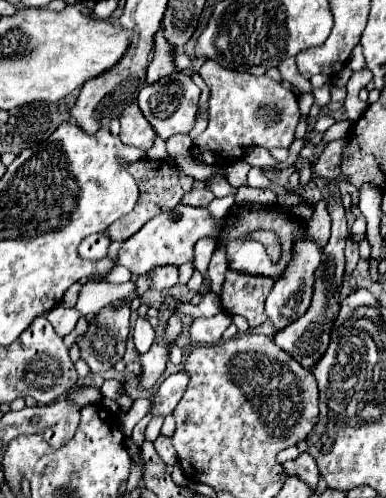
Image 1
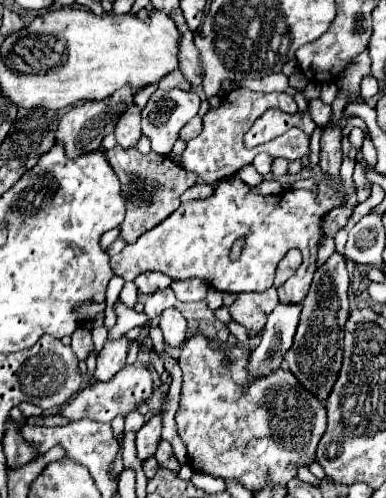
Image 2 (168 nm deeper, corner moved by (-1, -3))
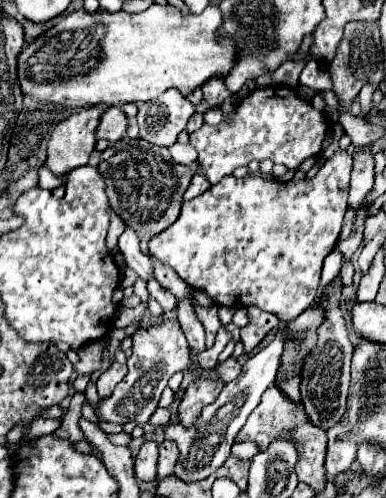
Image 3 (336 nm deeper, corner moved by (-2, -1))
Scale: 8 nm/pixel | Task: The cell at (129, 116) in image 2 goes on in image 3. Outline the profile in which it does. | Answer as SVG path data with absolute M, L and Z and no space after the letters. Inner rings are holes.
M109 106L101 120L99 120L99 128L95 130L95 136L101 140L107 140L111 144L115 144L117 140L121 140L127 132L127 116L121 112L119 106Z

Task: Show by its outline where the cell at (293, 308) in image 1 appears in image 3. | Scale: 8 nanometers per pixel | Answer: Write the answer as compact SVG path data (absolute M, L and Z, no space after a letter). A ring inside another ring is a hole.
M283 326L279 330L279 334L275 336L275 340L265 350L251 356L245 362L239 378L235 378L233 382L223 386L219 398L215 402L207 404L207 408L203 408L203 412L199 414L199 420L191 428L181 428L181 424L171 424L165 430L165 436L169 440L177 442L177 448L181 454L175 464L175 472L173 472L175 478L179 478L183 482L197 482L197 480L211 476L217 468L223 466L223 462L231 454L231 446L235 442L235 436L239 434L239 430L247 422L247 416L259 404L263 392L273 384L273 380L277 376L281 354L283 354L285 334L287 334L287 328Z

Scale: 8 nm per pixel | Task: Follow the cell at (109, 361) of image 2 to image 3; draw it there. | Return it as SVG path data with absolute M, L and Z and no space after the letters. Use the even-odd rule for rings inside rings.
M113 362L113 364L99 376L99 380L97 380L97 394L99 394L99 398L103 400L103 398L111 396L113 388L125 378L125 374L127 374L127 366L123 366L123 364L119 364L119 362Z

